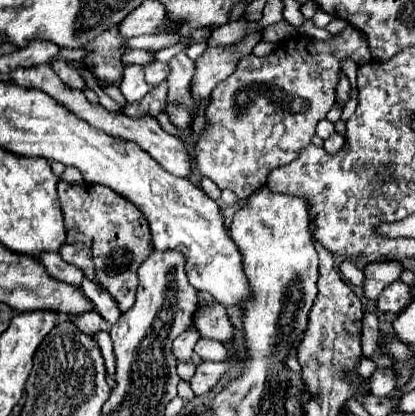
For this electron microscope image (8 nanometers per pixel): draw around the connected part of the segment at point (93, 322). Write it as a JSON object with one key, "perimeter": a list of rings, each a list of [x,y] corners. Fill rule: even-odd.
{"perimeter":[[[95,310],[83,312],[83,314],[75,314],[75,316],[71,316],[71,322],[77,324],[79,330],[89,334],[89,336],[95,336],[95,332],[105,328],[105,320]]]}

